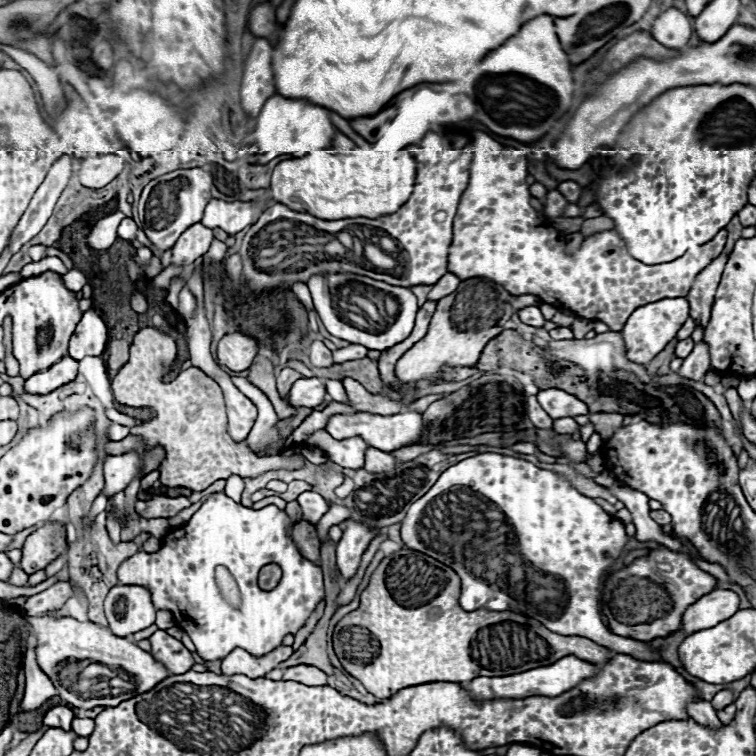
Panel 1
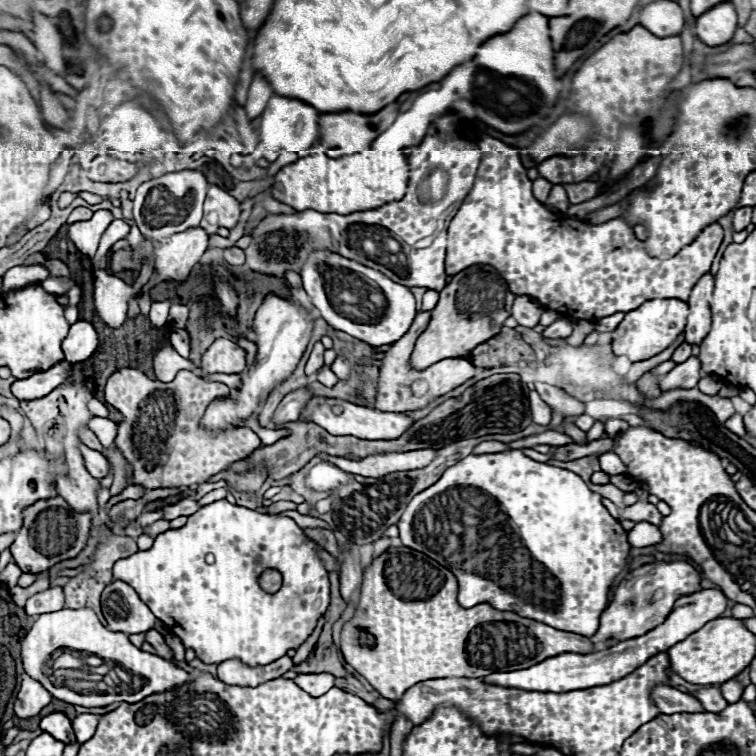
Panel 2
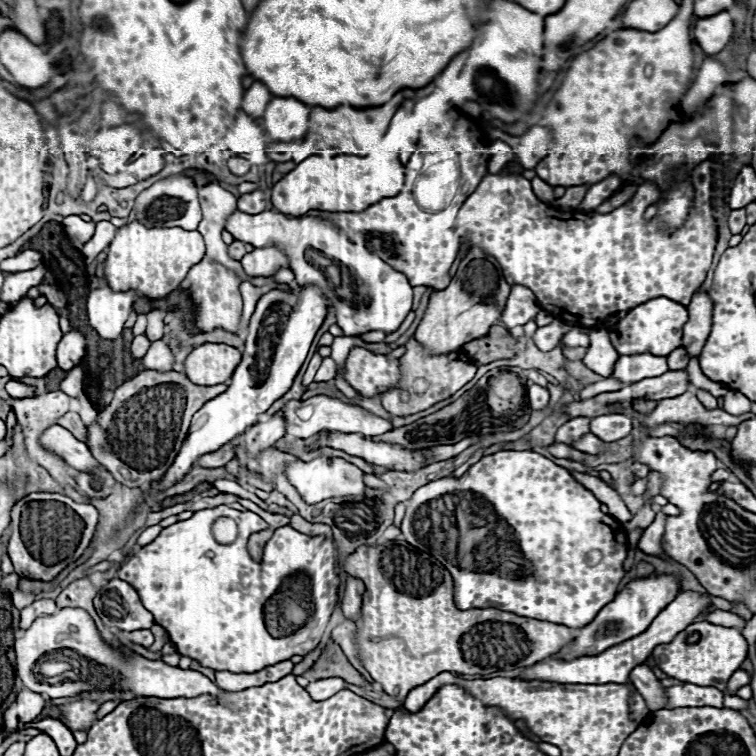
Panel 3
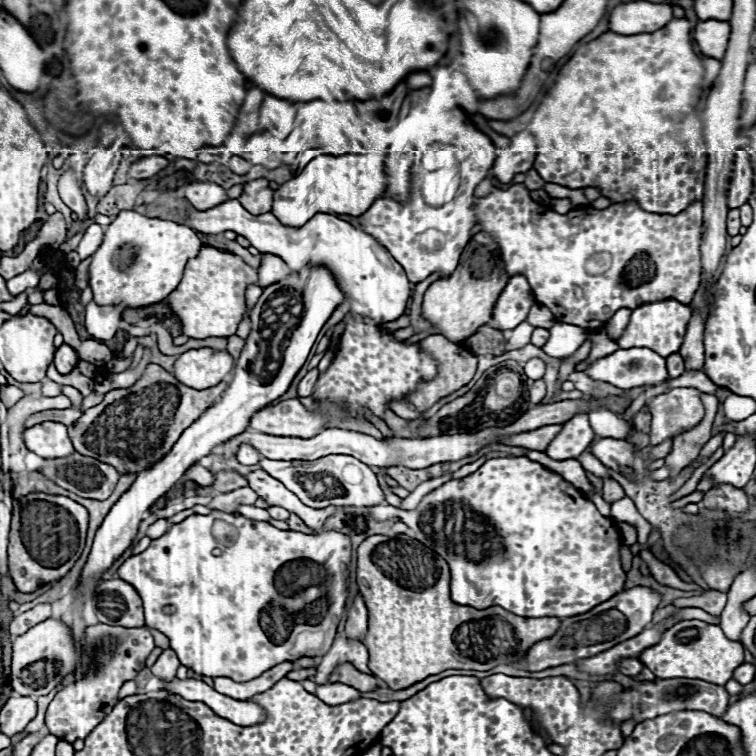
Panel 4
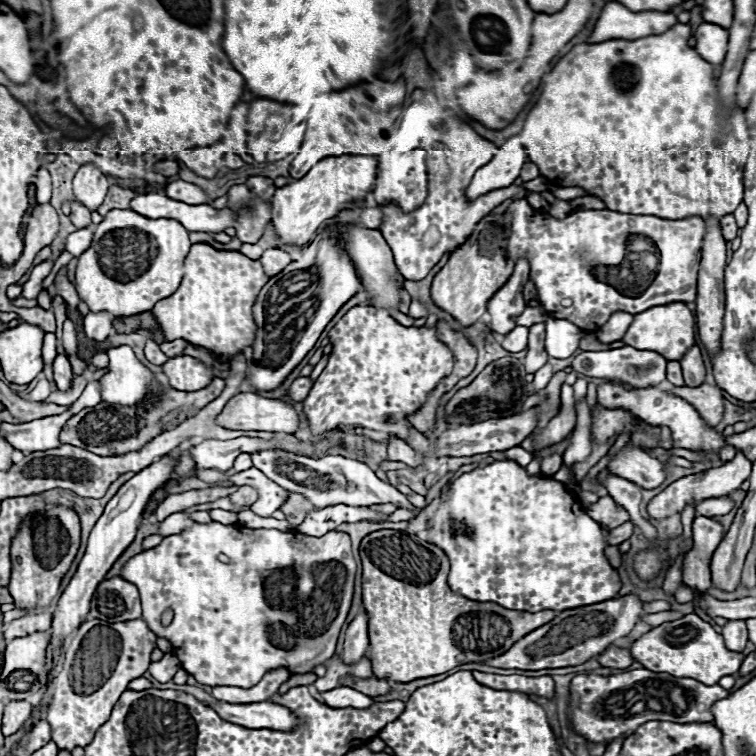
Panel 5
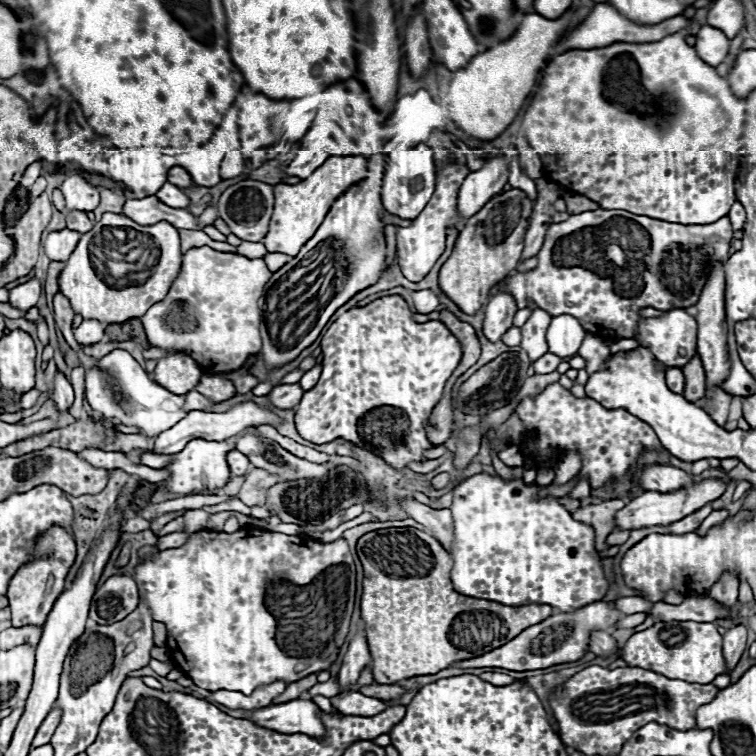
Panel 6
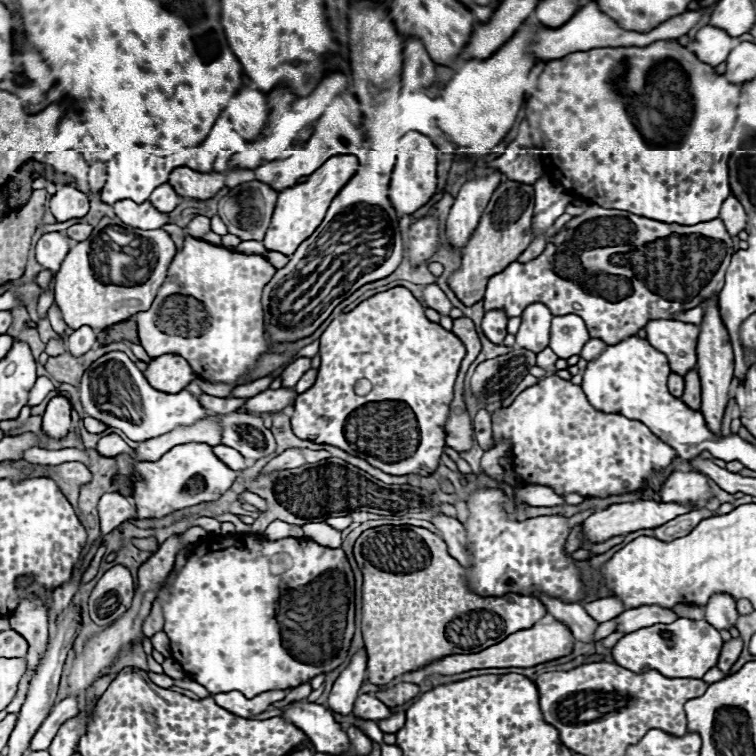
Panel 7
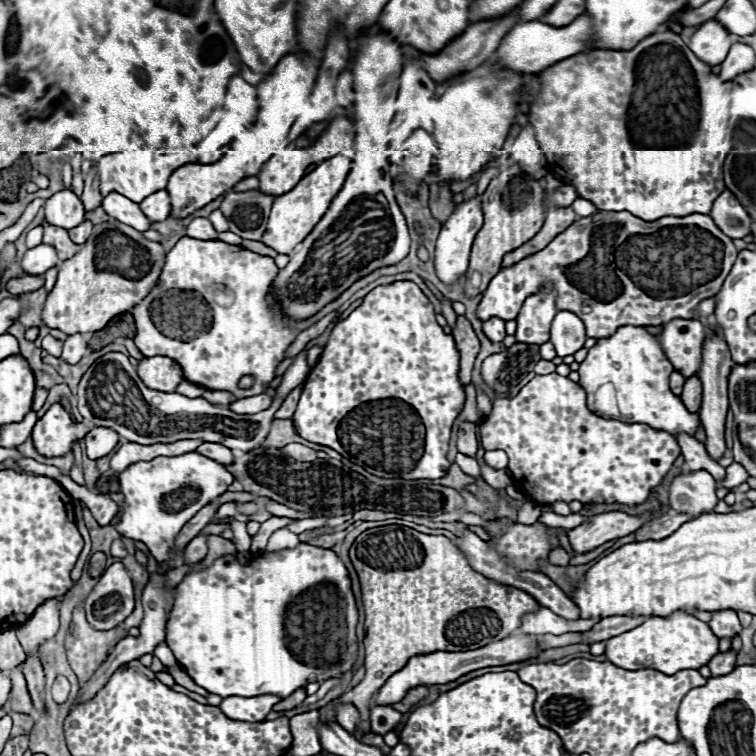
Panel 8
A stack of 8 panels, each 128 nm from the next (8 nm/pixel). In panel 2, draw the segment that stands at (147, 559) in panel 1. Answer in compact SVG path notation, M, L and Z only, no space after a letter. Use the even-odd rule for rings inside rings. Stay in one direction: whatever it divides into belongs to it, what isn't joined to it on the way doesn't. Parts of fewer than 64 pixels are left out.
M216 500L188 516L188 522L176 532L162 532L150 550L118 560L114 564L114 580L130 584L154 616L172 632L176 632L178 626L186 630L176 636L182 638L186 648L194 648L202 662L220 664L222 660L240 658L248 666L264 666L282 658L290 648L298 648L310 636L318 618L330 604L330 582L318 556L320 550L322 548L306 538L304 530L288 516L260 514L250 508L230 504L228 500ZM208 554L214 554L214 564L206 562ZM266 568L280 570L284 578L282 588L276 594L266 594L258 586L258 576Z

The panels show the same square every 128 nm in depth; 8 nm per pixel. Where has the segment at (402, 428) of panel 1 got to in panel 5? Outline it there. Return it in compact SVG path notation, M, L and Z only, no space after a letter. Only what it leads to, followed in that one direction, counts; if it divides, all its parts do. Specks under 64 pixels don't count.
M252 392L236 394L216 422L228 430L256 430L256 432L284 432L294 434L300 426L298 414L292 404L270 400Z

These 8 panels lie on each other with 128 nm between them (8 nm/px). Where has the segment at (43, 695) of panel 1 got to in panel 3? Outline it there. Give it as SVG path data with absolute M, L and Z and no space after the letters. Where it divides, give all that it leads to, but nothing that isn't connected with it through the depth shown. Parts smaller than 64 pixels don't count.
M22 690L16 698L16 702L4 712L4 724L6 730L18 730L28 722L34 722L42 708L44 708L44 698L38 692L30 692L30 690Z

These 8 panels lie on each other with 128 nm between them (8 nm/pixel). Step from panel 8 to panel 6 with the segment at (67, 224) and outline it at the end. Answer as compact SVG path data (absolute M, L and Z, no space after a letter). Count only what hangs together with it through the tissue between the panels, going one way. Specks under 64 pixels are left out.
M74 174L64 180L60 186L66 198L66 208L68 210L82 210L82 212L92 212L100 204L100 190L98 186L90 184L86 178L80 174Z

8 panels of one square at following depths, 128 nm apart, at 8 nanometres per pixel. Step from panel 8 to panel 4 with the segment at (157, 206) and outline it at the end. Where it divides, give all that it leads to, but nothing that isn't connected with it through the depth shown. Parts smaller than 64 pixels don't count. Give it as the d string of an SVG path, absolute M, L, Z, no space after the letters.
M192 182L182 188L184 196L192 202L194 208L214 208L222 200L230 200L226 190L214 182Z

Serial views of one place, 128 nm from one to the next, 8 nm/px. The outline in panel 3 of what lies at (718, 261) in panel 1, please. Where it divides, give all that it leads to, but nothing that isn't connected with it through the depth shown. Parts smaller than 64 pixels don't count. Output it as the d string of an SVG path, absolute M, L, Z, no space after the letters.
M698 290L688 304L690 318L684 324L682 346L688 350L688 356L698 356L706 344L712 328L712 300L704 290Z

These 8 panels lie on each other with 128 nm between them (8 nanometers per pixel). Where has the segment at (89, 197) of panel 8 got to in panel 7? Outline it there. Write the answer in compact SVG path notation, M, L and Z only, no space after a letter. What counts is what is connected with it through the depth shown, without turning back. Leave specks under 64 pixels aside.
M94 162L88 172L88 182L92 192L100 192L104 182L106 182L106 164L104 162Z

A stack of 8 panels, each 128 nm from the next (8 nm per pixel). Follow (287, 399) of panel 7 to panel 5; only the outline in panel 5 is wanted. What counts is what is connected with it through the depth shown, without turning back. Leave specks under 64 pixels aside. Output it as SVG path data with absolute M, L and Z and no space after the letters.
M308 376L296 378L296 380L292 382L290 390L288 390L288 396L290 396L294 402L300 402L300 400L304 400L304 398L308 396L308 392L310 392L312 384L314 384L314 382L312 382Z

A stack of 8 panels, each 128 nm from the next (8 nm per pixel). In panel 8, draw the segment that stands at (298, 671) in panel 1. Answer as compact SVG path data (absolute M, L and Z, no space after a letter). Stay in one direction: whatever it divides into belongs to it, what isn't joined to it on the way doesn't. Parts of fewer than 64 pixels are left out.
M374 706L370 708L370 722L372 722L372 732L376 734L386 734L390 730L394 730L394 726L398 726L402 720L402 714L396 712L392 706Z

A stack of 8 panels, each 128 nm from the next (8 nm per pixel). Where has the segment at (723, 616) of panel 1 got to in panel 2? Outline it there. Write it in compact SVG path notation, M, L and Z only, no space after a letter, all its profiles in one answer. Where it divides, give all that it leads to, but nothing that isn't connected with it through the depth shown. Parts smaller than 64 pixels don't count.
M716 588L700 590L690 596L680 598L676 602L674 610L670 612L670 616L666 618L666 622L660 624L658 628L650 630L644 636L618 642L616 646L594 652L594 654L574 654L574 652L558 654L558 656L548 658L536 666L516 670L516 672L494 672L490 676L484 676L482 680L486 684L504 686L504 688L522 688L528 692L558 692L558 694L572 692L572 690L584 690L584 688L592 688L592 686L602 686L602 684L614 682L614 680L624 678L626 674L634 672L638 666L642 666L646 660L650 660L650 656L656 656L658 652L666 652L666 648L670 648L670 644L684 640L686 636L690 636L690 632L696 632L698 628L702 628L702 624L716 620L726 610L728 610L728 598L724 596L722 590L716 590Z

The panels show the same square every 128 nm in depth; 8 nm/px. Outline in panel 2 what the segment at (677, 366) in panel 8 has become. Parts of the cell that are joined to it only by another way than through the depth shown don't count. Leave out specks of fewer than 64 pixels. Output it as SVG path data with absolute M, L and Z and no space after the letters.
M656 298L644 302L640 308L628 312L618 328L612 332L612 350L616 356L626 356L630 362L648 360L666 350L680 332L684 332L688 304L676 298Z

